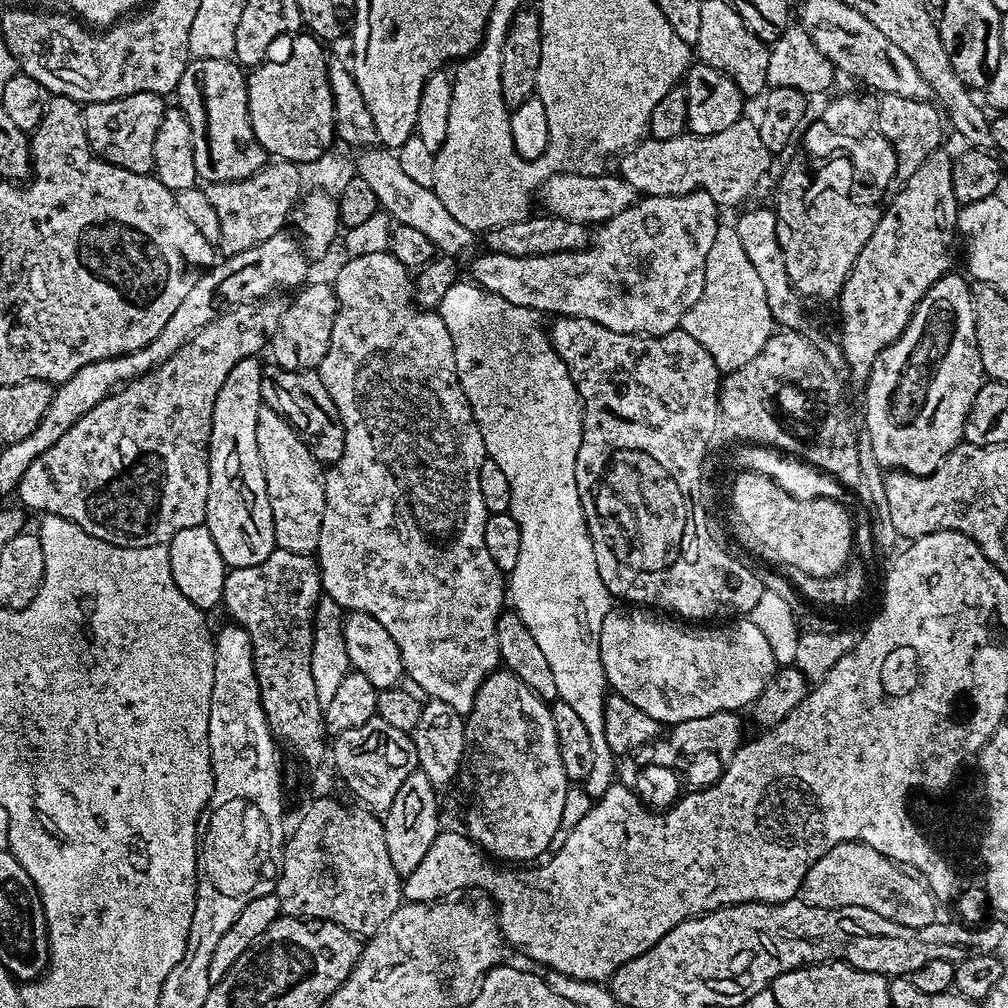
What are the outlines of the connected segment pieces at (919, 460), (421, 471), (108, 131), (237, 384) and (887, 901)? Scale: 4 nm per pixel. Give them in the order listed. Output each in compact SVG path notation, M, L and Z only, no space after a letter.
M949 274L944 276L928 293L920 299L920 304L914 310L906 330L892 343L878 354L878 358L872 363L872 371L868 373L864 392L864 428L868 431L868 444L872 447L872 456L884 467L884 470L895 470L897 472L908 472L911 476L929 476L938 465L942 463L964 438L964 423L966 414L970 414L970 406L974 402L974 394L985 382L985 374L982 370L982 358L978 358L978 346L976 345L976 327L974 326L974 302L972 301L972 290L969 281L963 275Z
M388 251L362 254L345 261L334 279L336 301L340 303L340 308L334 318L326 358L322 358L318 369L322 386L326 386L330 398L334 398L334 406L338 406L344 427L342 458L327 469L324 477L326 510L322 514L322 534L314 553L320 566L322 592L348 612L365 612L370 614L370 618L378 618L390 638L398 642L405 677L409 681L412 679L425 697L446 702L446 706L454 706L460 716L467 717L484 679L501 667L496 631L500 614L506 608L506 576L498 570L498 566L494 566L494 558L490 558L490 550L486 550L486 522L490 514L486 506L482 506L482 494L478 491L478 470L482 470L482 462L486 458L484 435L458 378L450 330L446 330L446 322L442 322L439 311L425 310L414 303L414 280L409 269L404 268L402 262L398 262L398 258Z
M153 92L130 94L110 102L94 102L83 105L86 138L92 151L110 164L130 170L139 176L152 172L154 158L154 138L166 107L165 97Z
M255 356L246 358L230 370L226 382L222 382L222 390L218 390L218 402L214 402L214 418L212 419L212 429L210 430L210 442L208 443L208 465L210 466L210 490L206 494L206 518L204 527L210 530L210 538L214 538L214 546L218 546L218 554L222 554L225 565L228 568L245 568L246 566L258 566L258 562L266 562L270 554L277 548L274 538L274 514L270 510L270 494L266 494L266 474L262 470L262 454L258 454L258 414L262 407L262 378L264 368L261 361Z
M855 840L829 848L826 854L822 854L822 858L810 866L799 895L812 908L866 906L902 926L921 928L937 923L937 897L933 896L932 889L923 879L907 874L912 875L896 861Z

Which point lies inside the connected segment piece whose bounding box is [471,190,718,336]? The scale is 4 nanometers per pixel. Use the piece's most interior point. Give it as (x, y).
(642, 271)

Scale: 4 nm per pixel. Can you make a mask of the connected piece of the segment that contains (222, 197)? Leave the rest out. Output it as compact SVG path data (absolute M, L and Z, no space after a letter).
M272 158L262 166L262 170L250 174L250 178L207 185L210 203L214 205L218 222L222 226L219 251L234 256L244 250L250 250L252 246L258 246L260 242L266 242L266 238L274 238L274 234L285 231L292 210L302 196L300 183L303 182L304 176L300 172L303 172L301 165Z

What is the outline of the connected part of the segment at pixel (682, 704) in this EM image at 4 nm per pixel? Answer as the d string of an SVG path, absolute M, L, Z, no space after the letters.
M640 606L609 607L600 635L600 657L608 688L617 696L628 697L631 704L638 706L638 710L650 714L650 718L662 726L668 724L667 720L677 722L704 718L709 712L735 712L740 708L739 704L755 704L778 667L774 654L770 651L766 637L750 618L721 624L724 624L721 628L697 626Z

